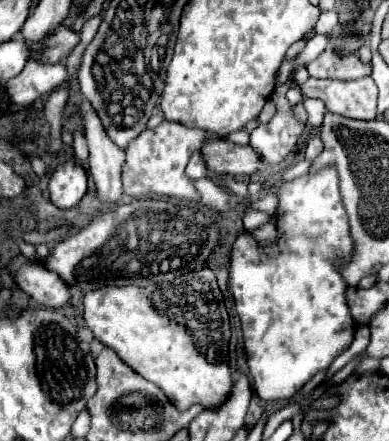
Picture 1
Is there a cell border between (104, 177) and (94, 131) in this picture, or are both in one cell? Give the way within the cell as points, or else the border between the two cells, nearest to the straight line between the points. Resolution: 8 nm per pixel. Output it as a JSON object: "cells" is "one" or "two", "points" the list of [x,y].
{"cells":"one","points":[[100,155]]}

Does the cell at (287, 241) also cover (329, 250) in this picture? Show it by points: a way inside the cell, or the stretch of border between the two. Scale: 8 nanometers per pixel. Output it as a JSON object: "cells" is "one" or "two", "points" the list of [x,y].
{"cells":"one","points":[[308,243]]}

